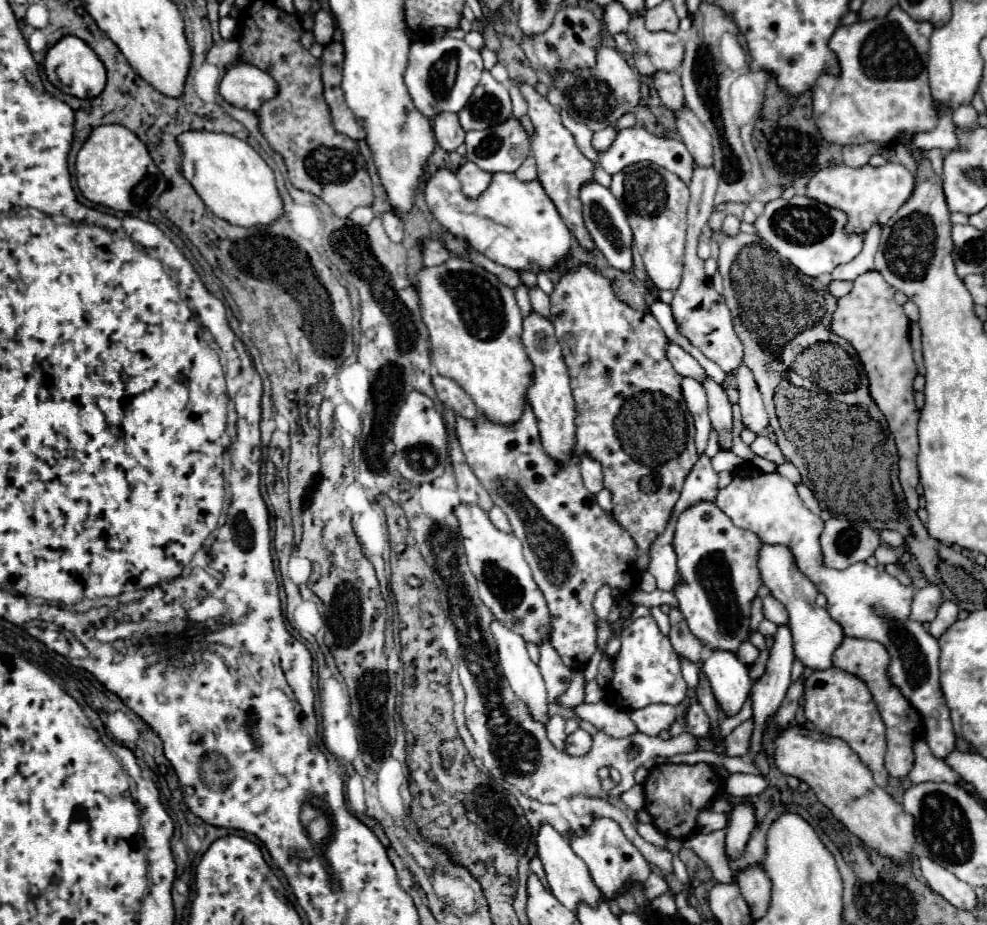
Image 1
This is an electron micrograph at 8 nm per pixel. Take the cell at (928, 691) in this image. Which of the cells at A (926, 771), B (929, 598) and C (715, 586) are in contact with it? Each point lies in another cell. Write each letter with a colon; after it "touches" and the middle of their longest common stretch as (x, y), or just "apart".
A: touches (930, 749)
B: touches (910, 608)
C: touches (737, 525)

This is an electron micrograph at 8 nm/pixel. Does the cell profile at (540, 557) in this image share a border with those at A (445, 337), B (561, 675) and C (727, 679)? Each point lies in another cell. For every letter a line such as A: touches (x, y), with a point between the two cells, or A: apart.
A: touches (499, 423)
B: touches (559, 656)
C: apart

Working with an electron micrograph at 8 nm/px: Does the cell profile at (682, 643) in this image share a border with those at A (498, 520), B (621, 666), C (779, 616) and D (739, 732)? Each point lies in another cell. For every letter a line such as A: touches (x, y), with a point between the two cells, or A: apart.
A: apart
B: touches (672, 647)
C: apart
D: apart

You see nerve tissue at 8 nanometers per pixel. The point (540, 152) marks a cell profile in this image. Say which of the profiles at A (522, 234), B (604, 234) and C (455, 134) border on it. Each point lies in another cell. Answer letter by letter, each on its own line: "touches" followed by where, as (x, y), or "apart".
A: touches (555, 209)
B: touches (582, 213)
C: apart

